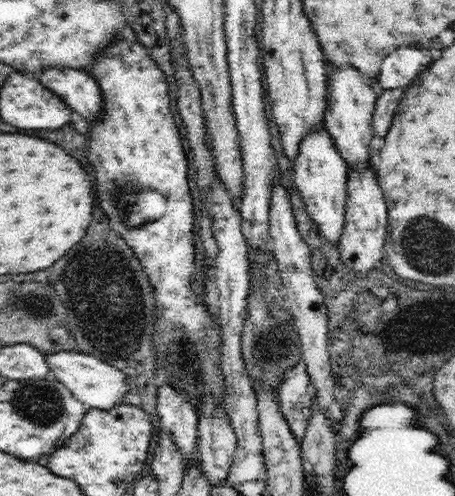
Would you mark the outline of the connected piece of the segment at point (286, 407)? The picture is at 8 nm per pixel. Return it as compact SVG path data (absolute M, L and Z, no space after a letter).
M304 359L289 368L278 388L280 411L288 421L292 435L301 446L311 417L314 395L310 388L310 375L306 371Z

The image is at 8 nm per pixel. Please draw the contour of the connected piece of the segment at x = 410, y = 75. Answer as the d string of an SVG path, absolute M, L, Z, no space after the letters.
M402 46L388 58L384 58L378 74L378 84L382 88L406 88L424 68L428 68L432 60L434 58L430 50L426 48Z

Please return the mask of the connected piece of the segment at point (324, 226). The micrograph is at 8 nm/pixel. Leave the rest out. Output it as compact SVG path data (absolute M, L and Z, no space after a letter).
M325 127L310 131L302 140L294 163L294 182L302 195L306 211L324 239L338 246L346 212L348 165L338 153L334 139Z

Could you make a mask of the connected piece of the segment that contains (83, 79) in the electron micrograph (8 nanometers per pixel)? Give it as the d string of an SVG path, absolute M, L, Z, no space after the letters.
M52 66L42 74L42 84L56 92L82 120L92 122L101 115L102 91L98 81L88 73L75 68Z

